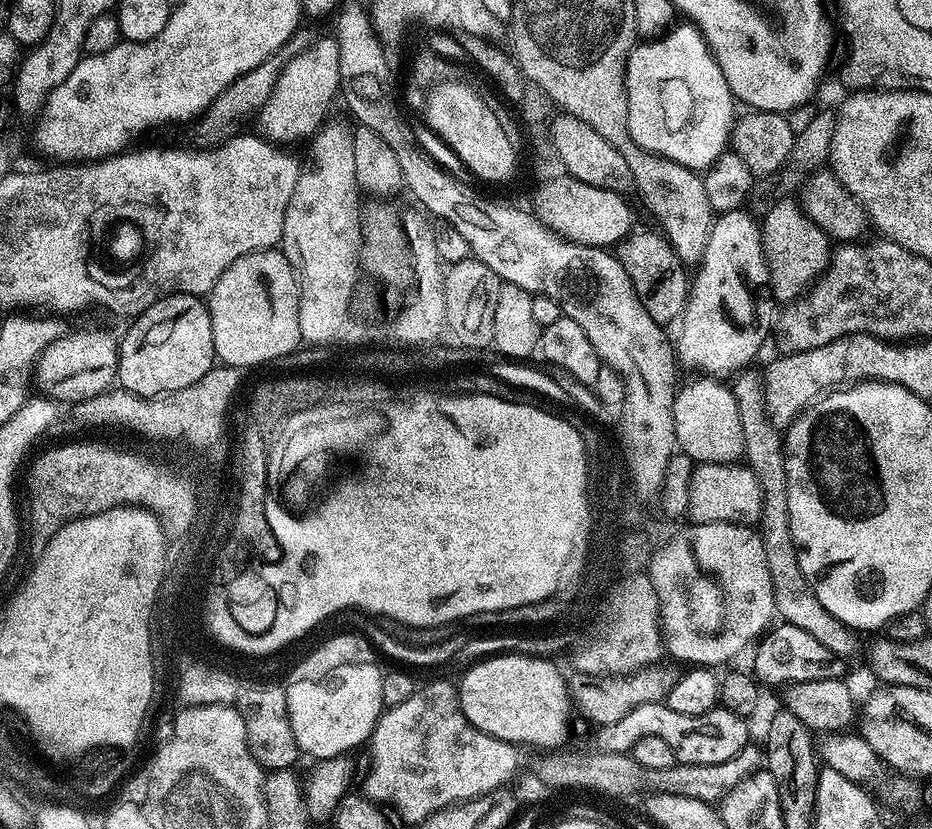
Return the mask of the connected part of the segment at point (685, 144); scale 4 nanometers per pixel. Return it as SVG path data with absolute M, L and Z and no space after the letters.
M677 23L659 38L637 43L628 55L628 68L624 72L624 84L628 87L628 129L634 143L645 151L693 170L707 170L729 147L738 119L738 101L732 95L715 54L709 51L703 33L694 23L684 23Z

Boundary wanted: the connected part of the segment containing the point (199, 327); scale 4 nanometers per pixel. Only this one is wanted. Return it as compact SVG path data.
M162 296L129 324L132 325L125 330L124 337L121 335L118 340L116 371L119 387L135 396L163 396L165 392L182 390L182 386L198 382L214 366L214 330L210 326L207 303L199 296Z

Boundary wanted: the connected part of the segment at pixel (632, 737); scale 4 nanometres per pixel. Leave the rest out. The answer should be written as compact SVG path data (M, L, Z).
M653 702L634 706L630 714L618 718L618 722L601 727L596 736L597 752L631 753L634 742L641 738L662 738L674 750L677 761L681 764L717 764L726 762L726 758L734 758L742 746L750 742L748 728L743 719L731 709L717 706L706 714L677 714L670 710L667 703Z

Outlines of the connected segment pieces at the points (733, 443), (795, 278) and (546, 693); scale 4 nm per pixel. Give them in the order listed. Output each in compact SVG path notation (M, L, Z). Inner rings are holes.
M707 374L701 380L692 380L689 384L681 383L676 389L674 398L674 434L679 451L689 456L696 464L731 464L739 461L744 455L742 438L742 421L738 419L738 402L731 387L719 379Z
M780 198L780 201L762 216L764 253L768 259L768 282L772 298L777 305L787 306L801 299L828 271L834 253L834 244L829 236L804 213L795 199Z
M499 654L489 655L487 658L482 659L481 664L476 664L468 673L465 674L461 680L458 680L458 695L460 697L460 709L464 711L464 716L469 722L474 725L478 730L482 730L486 734L490 734L494 738L504 740L508 744L517 746L525 746L524 744L533 744L536 748L548 748L544 750L554 750L558 744L564 740L564 735L568 732L568 712L570 716L570 697L568 689L562 683L560 685L560 672L552 665L551 659L542 659L536 656L526 656L517 654Z

